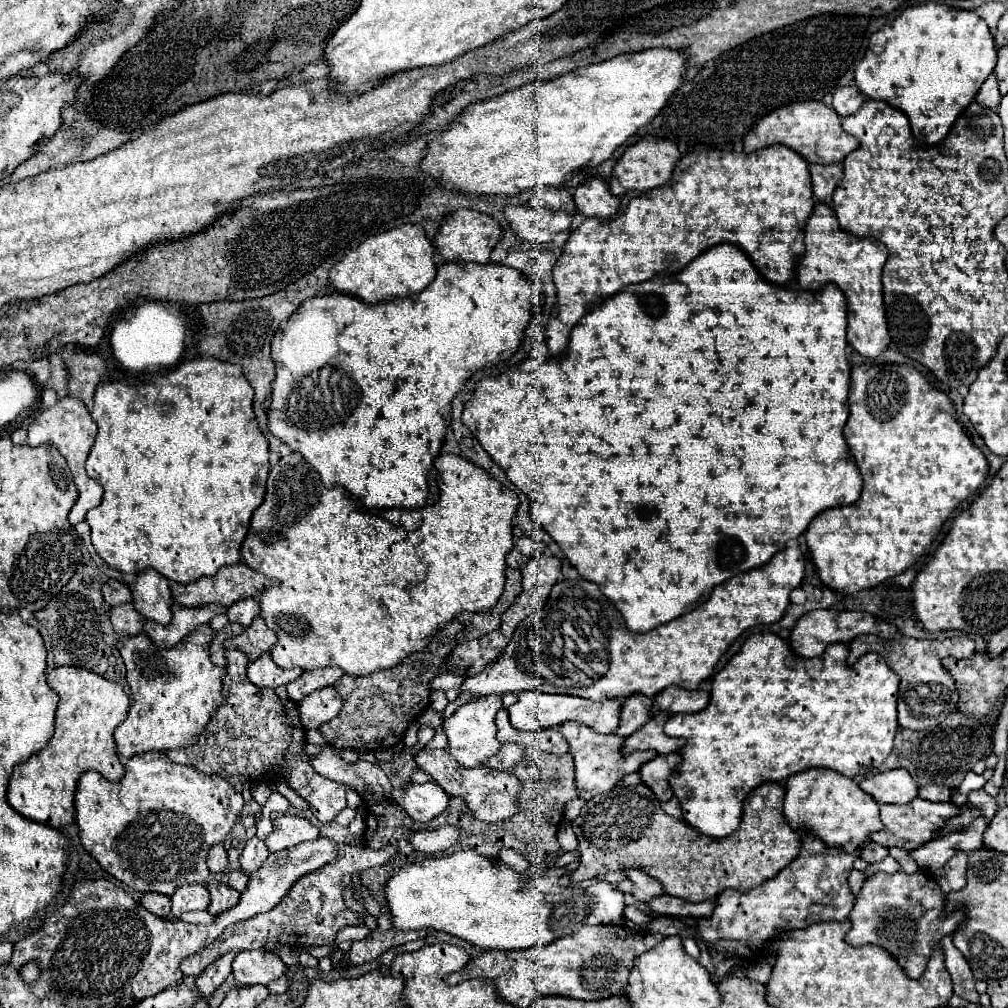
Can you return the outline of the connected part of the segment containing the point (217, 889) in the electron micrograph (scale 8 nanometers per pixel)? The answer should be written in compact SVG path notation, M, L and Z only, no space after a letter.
M211 883L207 889L211 893L211 905L209 905L211 915L221 915L223 911L231 909L239 901L239 893L235 889L231 889L229 885Z

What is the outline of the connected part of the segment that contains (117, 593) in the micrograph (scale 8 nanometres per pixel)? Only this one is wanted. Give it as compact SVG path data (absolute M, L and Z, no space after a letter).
M109 579L105 585L103 585L103 597L105 601L111 605L111 607L117 607L121 603L131 603L133 595L131 595L131 589L117 581L117 579Z

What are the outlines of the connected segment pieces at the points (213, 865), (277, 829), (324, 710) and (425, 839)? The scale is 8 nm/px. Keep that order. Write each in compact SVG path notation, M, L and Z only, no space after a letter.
M215 845L215 847L209 851L209 857L207 857L207 865L209 865L211 873L223 873L223 871L229 867L229 861L227 861L227 853L225 853L223 845Z
M279 815L273 821L273 831L265 839L265 845L269 853L277 853L281 849L295 847L303 841L311 841L317 837L319 837L319 829L311 825L307 819L295 815Z
M325 687L321 691L313 691L299 703L301 723L305 729L319 729L319 725L327 723L341 711L343 699L333 687Z
M443 825L437 829L423 829L423 831L413 831L409 835L409 843L413 845L415 851L421 853L437 853L437 851L445 851L451 845L455 845L461 837L461 829L455 825Z

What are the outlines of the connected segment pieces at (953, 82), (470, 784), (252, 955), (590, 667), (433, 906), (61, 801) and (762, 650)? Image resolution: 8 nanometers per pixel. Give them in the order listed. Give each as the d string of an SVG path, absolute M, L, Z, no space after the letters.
M929 1L907 7L889 25L873 33L865 57L855 69L855 83L867 97L901 109L909 117L917 141L937 145L975 99L995 63L993 35L975 11Z
M421 749L415 755L415 763L419 769L429 773L451 797L463 797L477 819L483 819L487 823L499 823L519 813L521 783L509 771L499 771L499 769L491 769L485 765L473 767L473 769L457 765L449 749Z
M265 949L241 951L233 961L233 975L243 985L267 985L285 973L285 963L277 953Z
M785 547L773 559L749 573L741 573L739 577L729 579L725 585L717 585L711 593L711 599L701 607L685 613L671 623L655 627L647 633L631 633L621 613L615 605L601 593L597 583L587 579L565 579L553 585L549 601L537 611L525 617L521 625L517 625L511 641L503 649L501 657L489 663L481 673L467 677L459 689L463 693L515 693L515 691L543 691L543 693L563 693L587 697L593 701L601 701L605 697L625 699L633 693L643 693L655 697L661 689L669 685L679 685L683 689L697 689L701 681L713 675L713 669L725 649L749 627L755 625L771 625L779 621L789 605L789 593L801 585L805 577L805 559L799 547Z
M475 849L457 851L447 857L427 857L409 863L393 873L385 885L385 897L395 929L437 929L461 937L483 949L527 949L535 945L547 945L563 935L571 935L581 925L623 925L625 923L625 895L619 891L619 883L595 881L591 887L561 887L561 871L555 867L545 869L541 875L523 879L521 873L511 869L499 859L479 855Z
M73 665L53 669L47 675L47 683L61 697L55 713L55 733L45 749L33 755L25 765L13 769L7 801L23 817L63 829L75 819L73 797L77 781L85 771L95 769L109 781L119 781L125 775L125 765L115 751L113 731L127 717L129 697L119 683Z
M759 631L753 633L751 637L747 637L747 641L743 643L741 651L713 677L711 681L711 701L709 705L701 711L701 713L677 713L671 715L669 721L665 723L665 733L671 737L681 737L685 739L685 747L681 749L681 765L679 769L671 775L669 783L675 791L675 797L679 799L681 807L683 807L683 819L699 829L705 835L711 837L725 837L729 833L733 833L741 821L741 813L743 813L743 801L745 797L751 793L751 789L759 787L761 783L767 781L785 781L789 775L805 771L809 767L825 767L825 769L833 769L839 771L847 777L857 777L857 775L865 775L869 769L879 767L889 753L893 751L893 739L897 735L899 723L897 723L897 691L899 691L899 677L897 673L893 673L893 669L889 669L889 665L885 665L885 659L879 653L867 653L863 655L853 667L849 667L845 663L845 655L849 653L849 647L845 643L837 643L837 645L829 645L829 649L825 649L825 653L821 657L815 659L807 659L807 657L797 657L789 645L775 633L769 631Z

